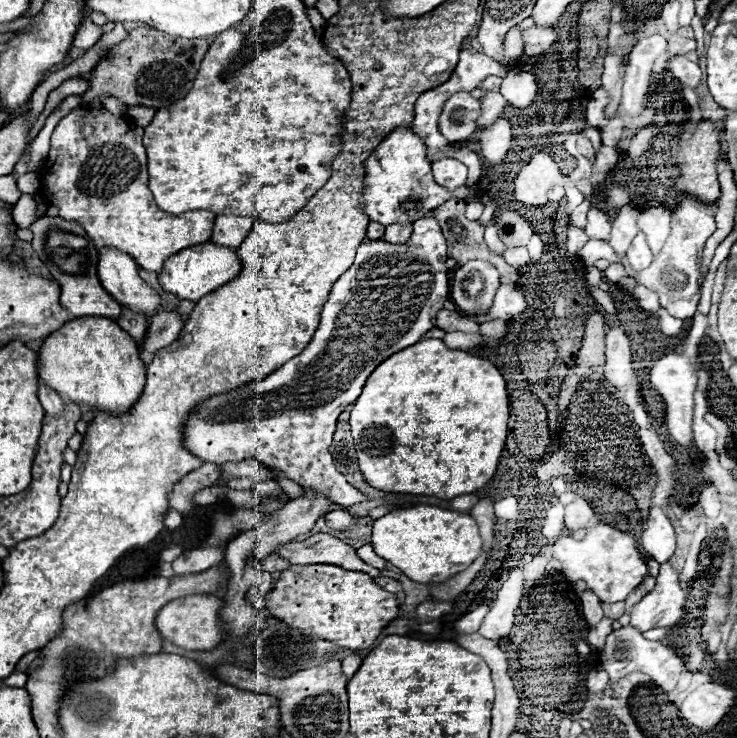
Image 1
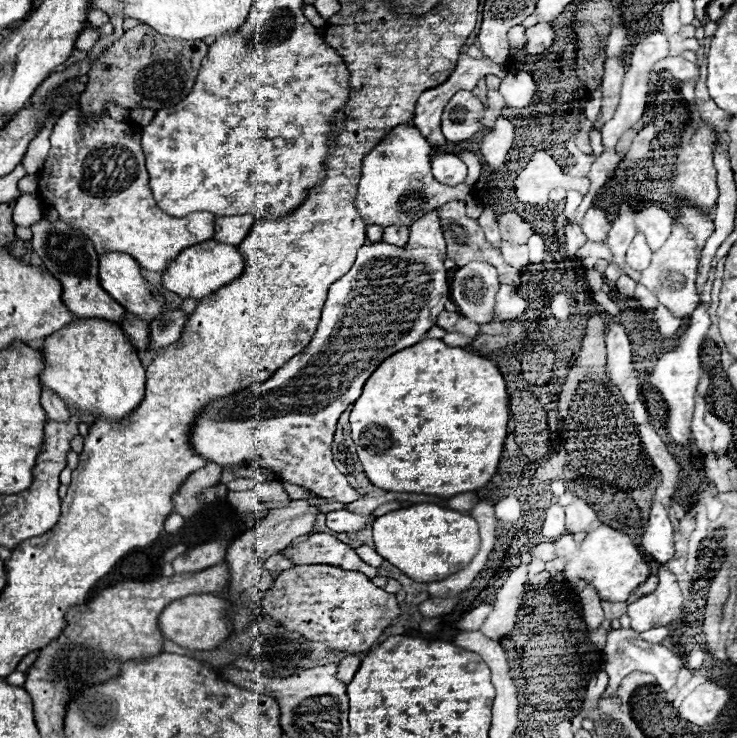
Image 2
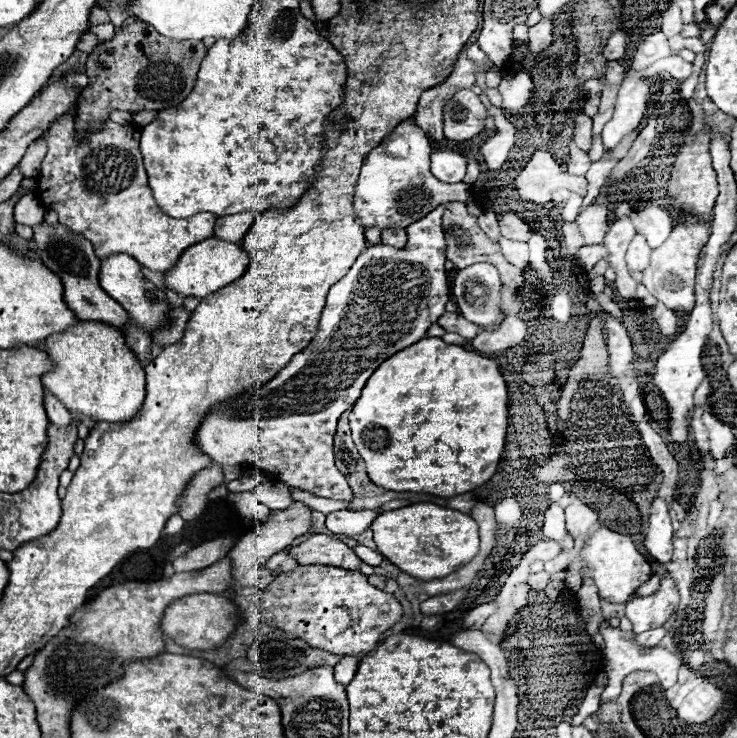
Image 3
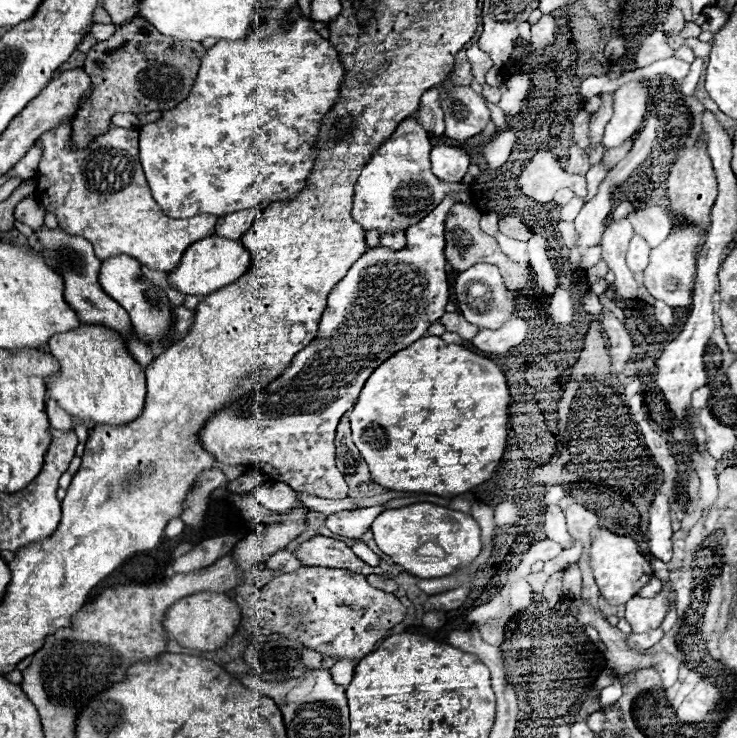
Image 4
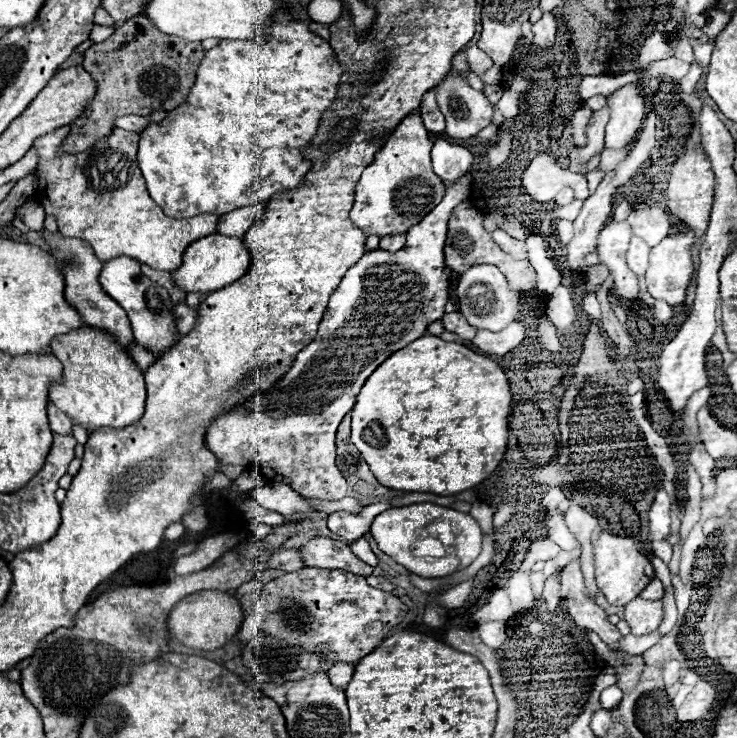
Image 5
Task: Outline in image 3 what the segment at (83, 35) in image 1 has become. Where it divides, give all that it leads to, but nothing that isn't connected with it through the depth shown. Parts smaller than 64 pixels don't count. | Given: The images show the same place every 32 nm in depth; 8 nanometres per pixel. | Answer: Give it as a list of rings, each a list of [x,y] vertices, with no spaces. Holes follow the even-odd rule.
[[[88,30],[81,36],[79,42],[76,45],[76,49],[89,54],[92,52],[92,49],[95,48],[94,45],[97,45],[98,43],[99,40],[97,36]]]

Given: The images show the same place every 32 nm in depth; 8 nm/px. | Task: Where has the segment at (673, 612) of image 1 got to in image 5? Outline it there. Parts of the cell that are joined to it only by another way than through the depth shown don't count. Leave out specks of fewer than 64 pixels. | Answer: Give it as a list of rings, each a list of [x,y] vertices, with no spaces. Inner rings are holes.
[[[634,598],[632,602],[626,604],[624,618],[632,628],[632,634],[636,634],[636,636],[654,632],[664,618],[664,602],[662,602],[662,598],[658,598],[658,600]]]

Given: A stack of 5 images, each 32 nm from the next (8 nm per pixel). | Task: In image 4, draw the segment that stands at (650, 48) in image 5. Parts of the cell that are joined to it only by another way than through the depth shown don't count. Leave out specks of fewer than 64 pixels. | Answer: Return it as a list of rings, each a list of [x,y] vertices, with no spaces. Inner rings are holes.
[[[654,32],[638,48],[638,52],[636,52],[636,68],[644,68],[644,66],[648,66],[648,64],[652,64],[652,62],[656,62],[660,58],[668,58],[668,56],[672,56],[672,50],[670,50],[670,46],[666,42],[666,36],[662,32]]]

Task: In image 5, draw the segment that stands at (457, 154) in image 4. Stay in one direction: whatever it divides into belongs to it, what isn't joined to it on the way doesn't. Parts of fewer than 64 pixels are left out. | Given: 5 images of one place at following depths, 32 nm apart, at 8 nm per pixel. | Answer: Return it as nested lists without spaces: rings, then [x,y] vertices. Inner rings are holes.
[[[438,138],[432,148],[434,174],[438,174],[438,178],[446,182],[456,182],[458,178],[462,178],[470,170],[472,160],[474,156],[464,146],[450,144],[442,138]]]

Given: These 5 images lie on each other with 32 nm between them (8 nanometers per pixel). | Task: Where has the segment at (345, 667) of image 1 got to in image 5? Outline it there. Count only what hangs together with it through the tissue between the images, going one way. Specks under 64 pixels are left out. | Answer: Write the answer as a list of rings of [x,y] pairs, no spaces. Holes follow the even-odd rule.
[[[336,662],[336,664],[328,670],[328,676],[330,676],[330,680],[332,680],[334,686],[342,686],[342,688],[346,688],[348,682],[352,680],[352,672],[354,672],[354,664]]]

